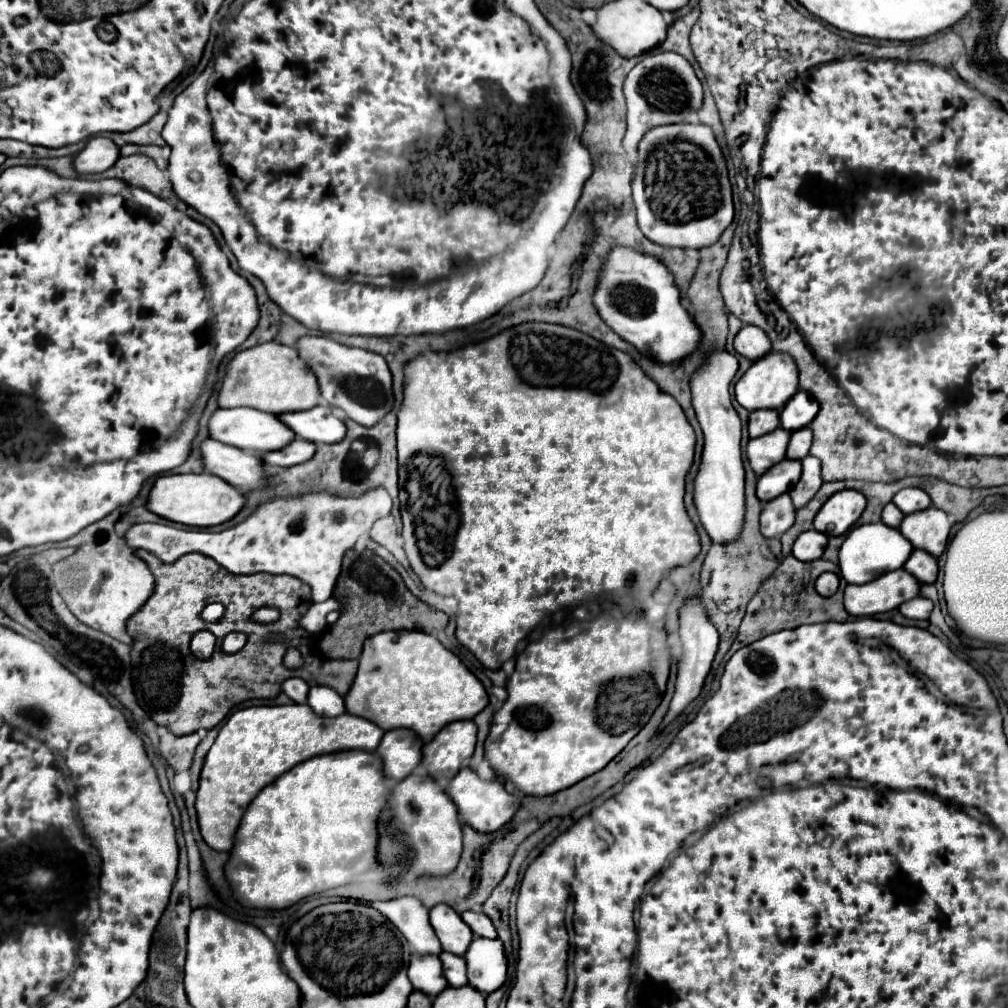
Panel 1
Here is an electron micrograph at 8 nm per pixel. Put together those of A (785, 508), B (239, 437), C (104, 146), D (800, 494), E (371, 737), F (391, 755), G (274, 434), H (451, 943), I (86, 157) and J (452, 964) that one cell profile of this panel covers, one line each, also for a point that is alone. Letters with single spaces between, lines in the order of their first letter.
A
B G
C I
D
E
F
H
J

